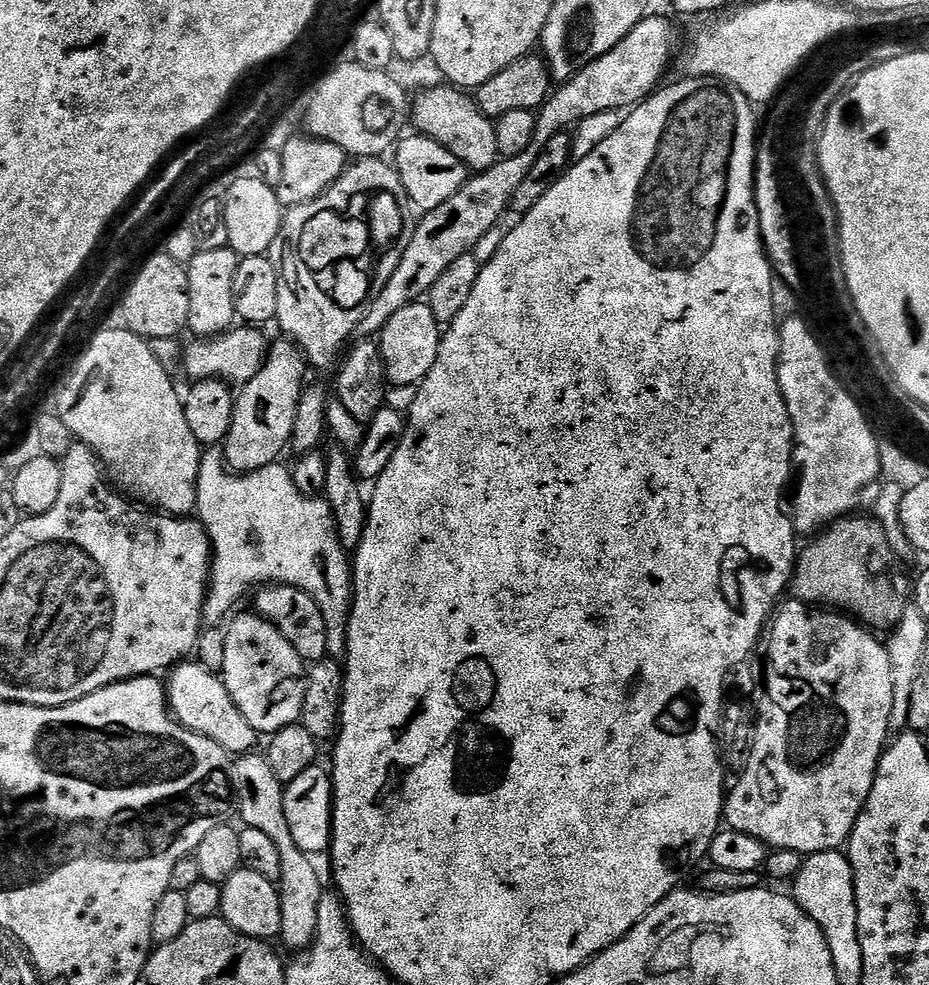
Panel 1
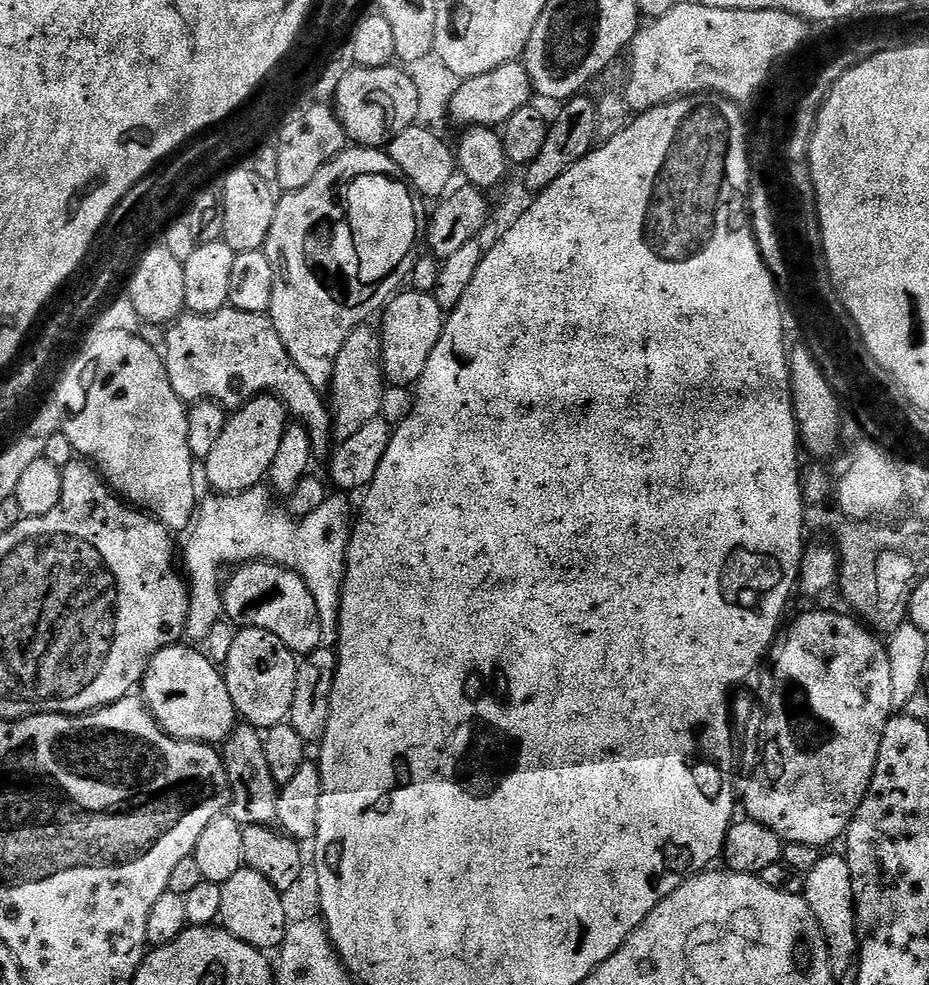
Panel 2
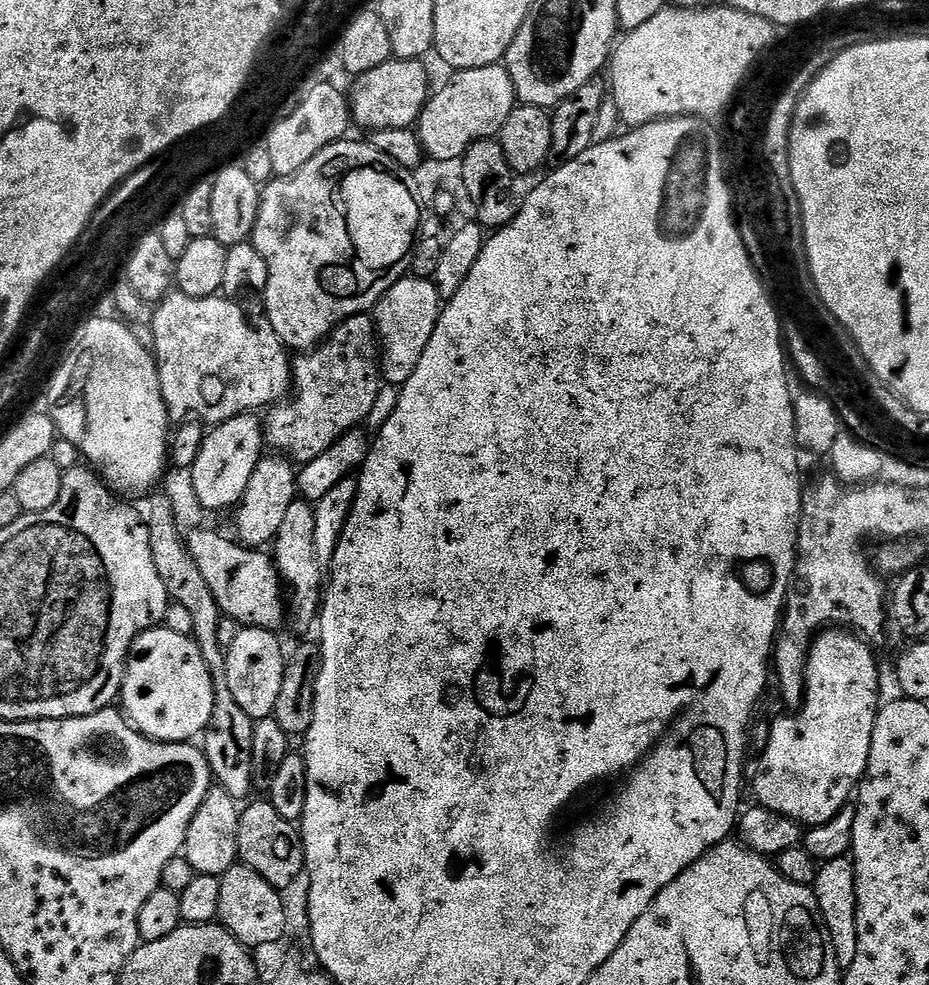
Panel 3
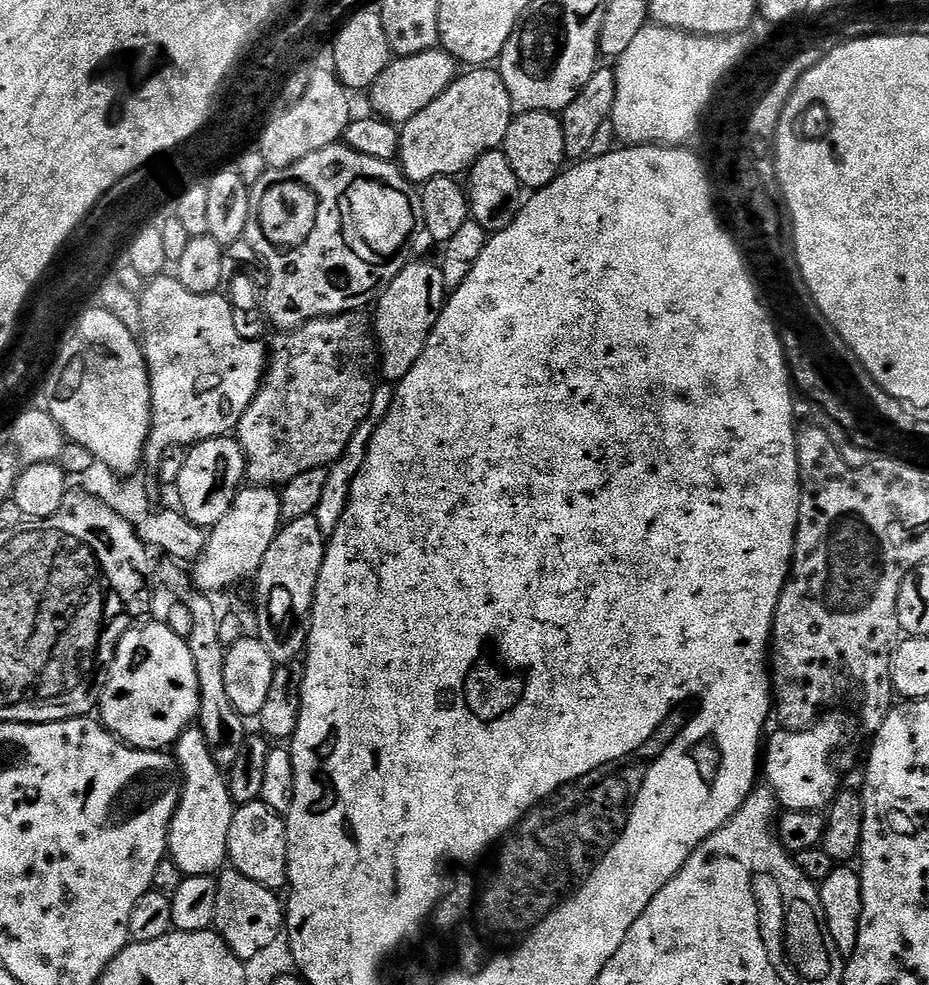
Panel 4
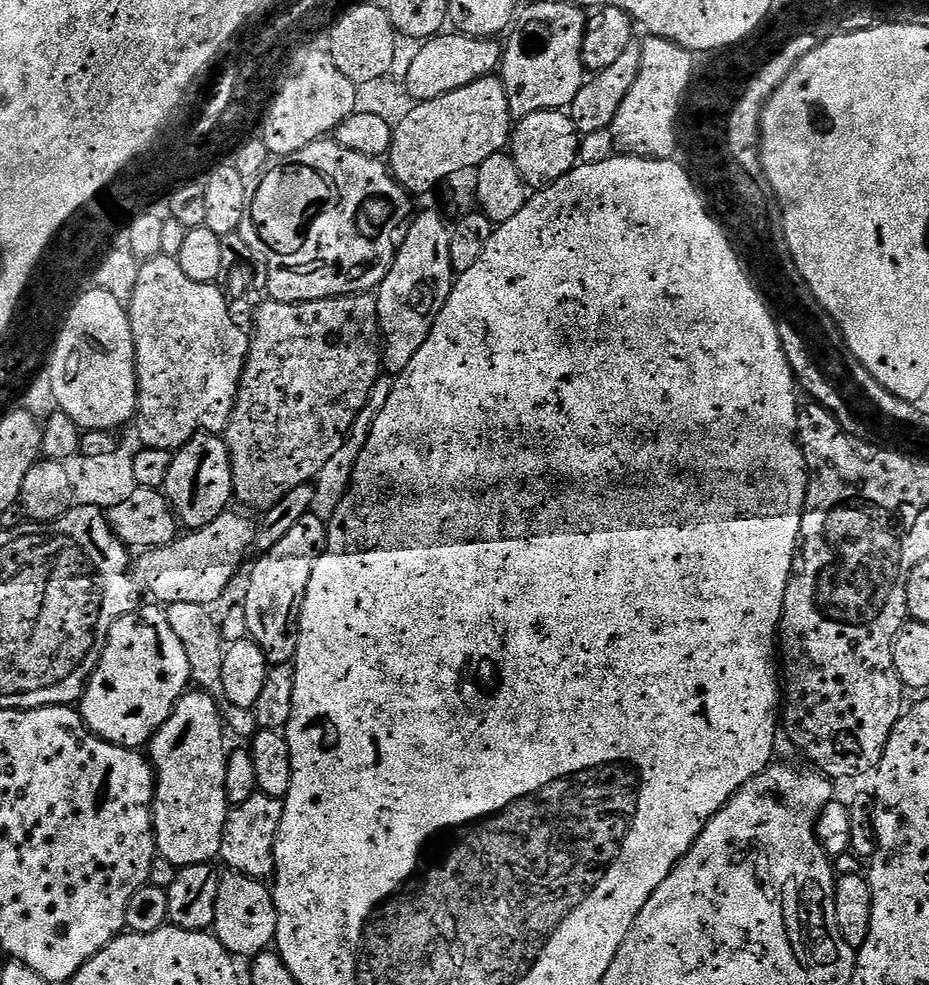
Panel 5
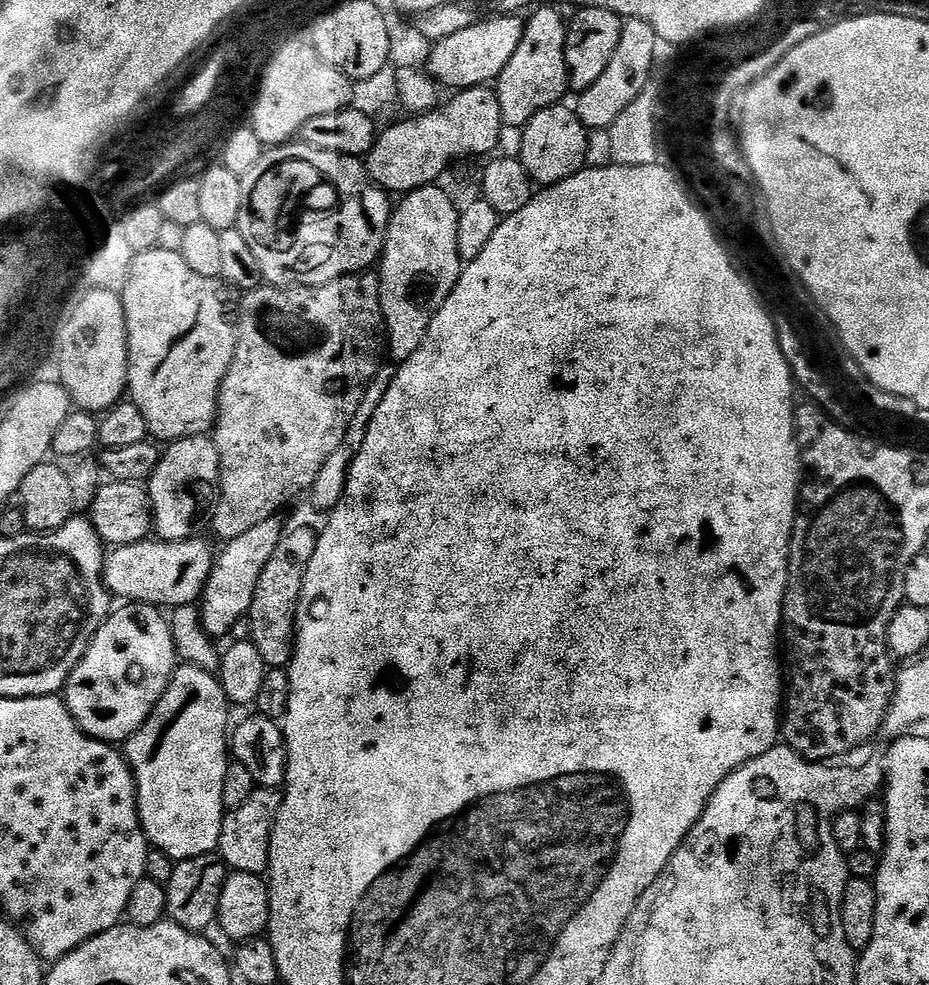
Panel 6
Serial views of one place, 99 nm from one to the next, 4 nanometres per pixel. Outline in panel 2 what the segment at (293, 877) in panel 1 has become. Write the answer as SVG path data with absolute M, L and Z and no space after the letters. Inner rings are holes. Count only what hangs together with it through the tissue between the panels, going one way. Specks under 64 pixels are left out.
M244 722L232 729L228 739L222 744L224 772L228 776L230 804L234 815L241 825L271 825L278 814L278 798L280 797L276 779L270 774L270 766L266 766L264 753L264 737L251 724Z

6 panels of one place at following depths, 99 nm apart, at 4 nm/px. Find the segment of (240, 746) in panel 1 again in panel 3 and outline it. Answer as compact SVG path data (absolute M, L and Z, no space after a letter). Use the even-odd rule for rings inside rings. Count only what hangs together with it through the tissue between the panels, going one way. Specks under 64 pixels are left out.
M169 626L148 628L141 632L132 644L132 653L128 655L128 668L124 671L124 685L120 687L119 703L132 727L151 740L160 740L164 744L183 744L192 742L208 731L208 723L214 714L216 687L212 684L212 675L204 655L198 650L191 635L175 632Z

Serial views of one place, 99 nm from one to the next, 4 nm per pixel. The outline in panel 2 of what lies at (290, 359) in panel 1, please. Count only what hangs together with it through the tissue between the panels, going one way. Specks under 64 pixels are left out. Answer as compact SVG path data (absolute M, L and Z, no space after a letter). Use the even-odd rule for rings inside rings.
M265 394L247 400L225 419L224 428L203 457L204 476L213 493L244 492L265 483L268 470L278 452L278 442L286 427L286 409L275 396Z

